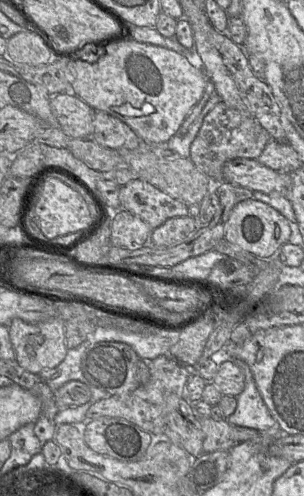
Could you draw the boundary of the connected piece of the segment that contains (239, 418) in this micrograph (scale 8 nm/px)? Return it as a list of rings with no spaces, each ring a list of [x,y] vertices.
[[[224,349],[210,357],[218,366],[230,360],[244,373],[245,387],[237,398],[237,407],[232,415],[226,418],[232,426],[246,427],[261,432],[276,429],[276,421],[269,413],[256,387],[249,365],[241,359],[228,357]]]

